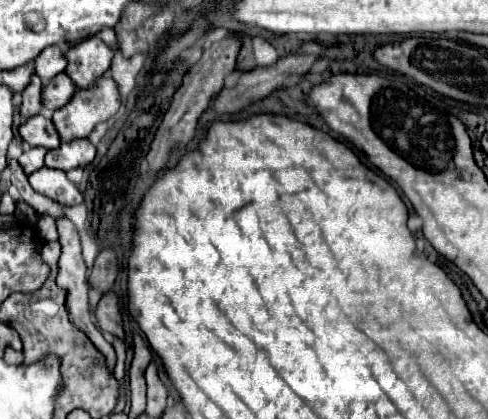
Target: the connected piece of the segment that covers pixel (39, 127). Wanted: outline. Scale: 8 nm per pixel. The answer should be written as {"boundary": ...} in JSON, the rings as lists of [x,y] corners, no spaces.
{"boundary":[[[43,114],[31,116],[27,122],[23,122],[19,126],[19,134],[21,134],[23,142],[27,142],[29,146],[43,146],[43,148],[51,150],[61,144],[53,122]]]}

